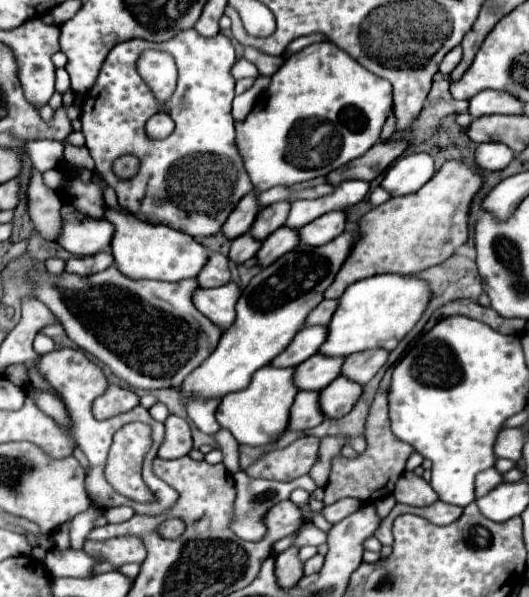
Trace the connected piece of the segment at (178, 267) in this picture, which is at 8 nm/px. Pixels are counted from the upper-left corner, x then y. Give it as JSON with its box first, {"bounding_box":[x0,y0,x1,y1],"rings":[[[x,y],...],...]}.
{"bounding_box":[105,207,209,281],"rings":[[[107,207],[105,211],[105,219],[115,225],[115,235],[111,239],[115,265],[121,273],[125,273],[131,279],[183,281],[187,277],[197,277],[197,273],[209,259],[209,251],[187,233],[179,233],[165,225],[141,221],[133,213],[119,211],[113,207]]]}

